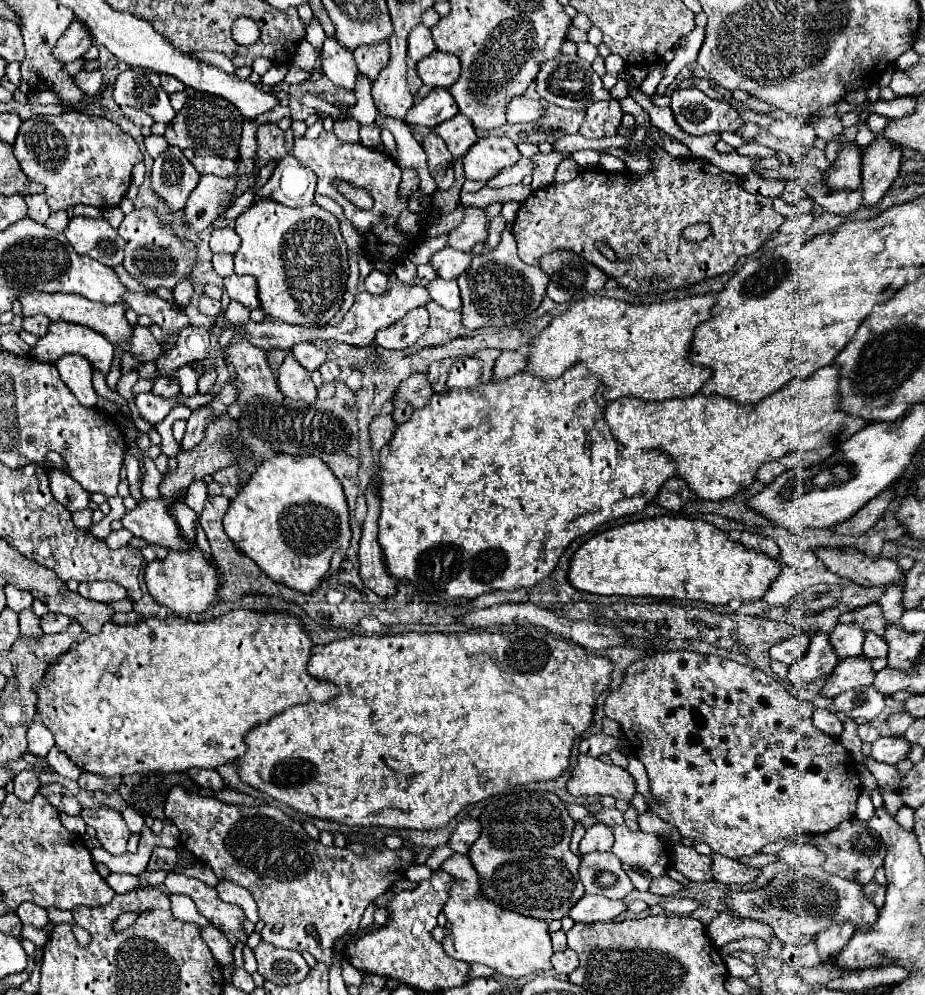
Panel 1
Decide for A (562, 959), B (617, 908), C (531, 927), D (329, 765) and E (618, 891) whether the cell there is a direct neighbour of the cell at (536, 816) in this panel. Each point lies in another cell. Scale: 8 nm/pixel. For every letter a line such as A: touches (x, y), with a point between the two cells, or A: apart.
A: apart
B: touches (576, 902)
C: touches (495, 900)
D: touches (501, 792)
E: touches (579, 878)

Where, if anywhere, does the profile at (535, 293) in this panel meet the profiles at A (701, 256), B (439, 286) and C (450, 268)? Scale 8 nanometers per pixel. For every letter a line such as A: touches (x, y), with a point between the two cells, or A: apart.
A: touches (518, 253)
B: touches (459, 294)
C: touches (466, 269)

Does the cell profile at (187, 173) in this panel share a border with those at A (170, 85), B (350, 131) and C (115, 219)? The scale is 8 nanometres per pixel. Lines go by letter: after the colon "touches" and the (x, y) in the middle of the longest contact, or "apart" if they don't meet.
A: apart
B: apart
C: apart

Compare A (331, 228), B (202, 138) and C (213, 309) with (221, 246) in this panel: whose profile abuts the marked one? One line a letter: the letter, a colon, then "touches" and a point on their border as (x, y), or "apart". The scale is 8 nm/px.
A: touches (239, 241)
B: apart
C: apart

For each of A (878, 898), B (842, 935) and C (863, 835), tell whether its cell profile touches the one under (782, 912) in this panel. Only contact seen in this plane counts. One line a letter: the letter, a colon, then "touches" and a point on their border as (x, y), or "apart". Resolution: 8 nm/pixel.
A: touches (868, 898)
B: touches (836, 923)
C: touches (841, 876)

